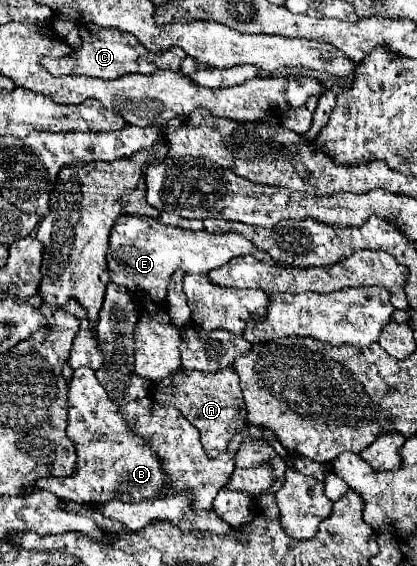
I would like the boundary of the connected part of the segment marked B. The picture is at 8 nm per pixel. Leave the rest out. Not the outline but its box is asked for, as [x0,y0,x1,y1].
[37,368,169,504]

